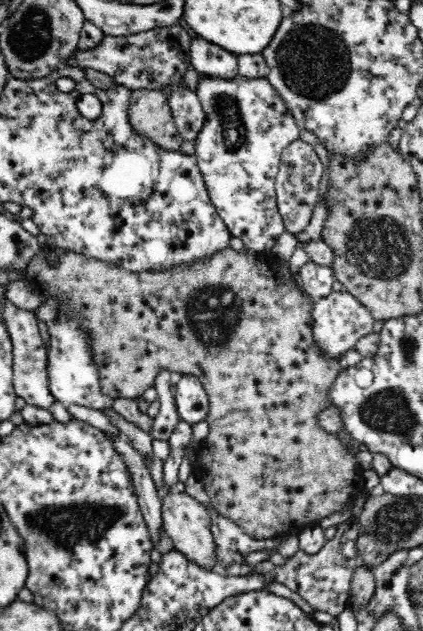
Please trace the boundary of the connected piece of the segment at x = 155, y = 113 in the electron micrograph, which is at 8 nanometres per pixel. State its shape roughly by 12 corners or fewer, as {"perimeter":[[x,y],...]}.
{"perimeter":[[133,90],[128,115],[136,134],[180,151],[166,90]]}

